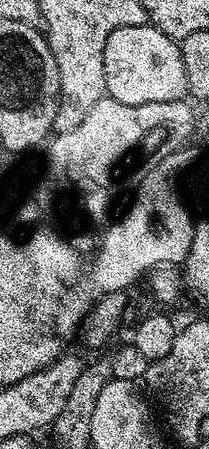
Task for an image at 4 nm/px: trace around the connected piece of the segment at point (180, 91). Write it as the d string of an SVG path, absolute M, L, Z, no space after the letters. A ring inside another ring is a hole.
M148 22L126 23L113 31L111 38L107 38L107 46L103 46L103 74L108 96L127 106L175 102L189 96L180 43Z

